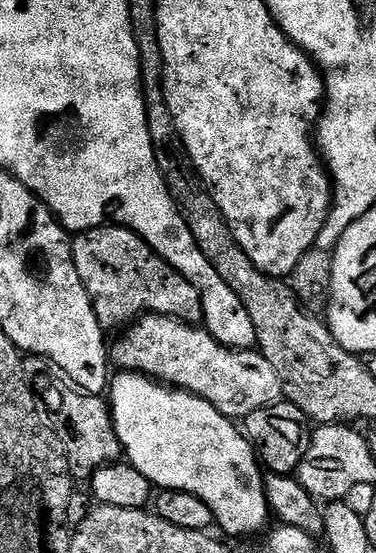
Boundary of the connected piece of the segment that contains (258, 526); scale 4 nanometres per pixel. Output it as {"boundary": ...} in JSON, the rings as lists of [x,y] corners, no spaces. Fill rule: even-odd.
{"boundary":[[[117,372],[109,382],[108,397],[112,422],[127,464],[142,471],[142,475],[146,475],[146,479],[161,490],[177,489],[198,495],[198,499],[210,507],[212,520],[218,529],[220,525],[221,531],[232,537],[248,537],[251,533],[265,532],[264,524],[270,521],[264,490],[265,474],[248,438],[237,426],[236,429],[232,426],[235,424],[229,418],[221,415],[206,399],[161,385],[140,373]]]}

